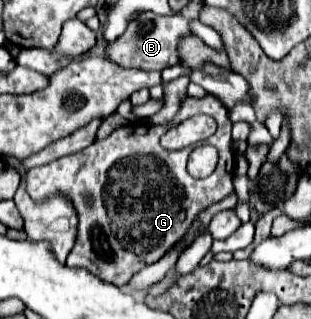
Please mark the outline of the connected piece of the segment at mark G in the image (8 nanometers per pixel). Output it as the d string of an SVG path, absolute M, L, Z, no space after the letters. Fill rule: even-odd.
M210 95L204 99L188 97L176 119L168 125L126 125L112 131L110 137L94 141L80 153L30 169L28 193L36 203L42 203L52 195L62 195L72 201L76 209L78 237L68 255L68 267L88 269L102 281L124 287L134 273L164 257L184 237L190 223L204 207L218 203L234 191L232 177L236 157L232 153L230 129L232 121L220 99ZM194 115L210 115L218 123L218 131L208 137L208 143L218 149L220 161L214 175L208 175L206 179L194 179L186 171L186 161L194 147L166 151L160 145L160 137L170 127L176 127L178 121L186 121ZM86 191L94 193L92 207L84 203Z

